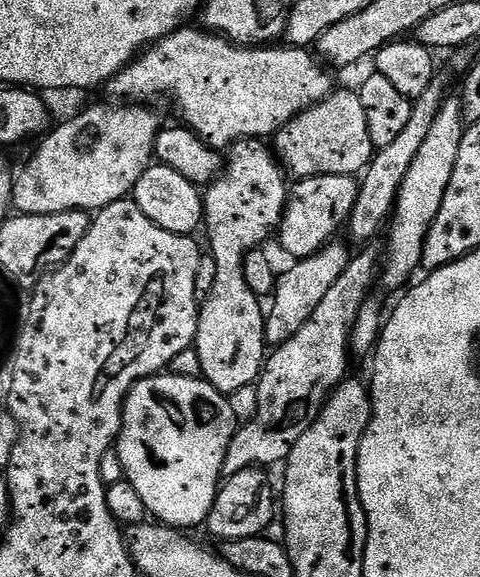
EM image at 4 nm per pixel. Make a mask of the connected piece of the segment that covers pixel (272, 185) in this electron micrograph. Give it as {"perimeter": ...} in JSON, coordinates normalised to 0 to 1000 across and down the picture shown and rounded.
{"perimeter":[[[529,239],[483,251],[475,258],[473,282],[460,303],[433,321],[423,340],[423,388],[429,397],[435,393],[444,400],[435,409],[435,430],[444,435],[438,438],[442,451],[452,458],[452,473],[442,503],[425,515],[415,534],[406,601],[415,614],[419,652],[433,666],[448,669],[448,676],[471,683],[483,683],[508,672],[527,672],[556,622],[554,542],[548,539],[546,522],[523,503],[523,496],[515,496],[510,445],[521,433],[538,428],[535,402],[575,404],[583,397],[594,350],[602,345],[602,326],[598,317],[594,319],[596,300],[575,269],[563,258],[558,263],[544,250],[550,248]]]}

